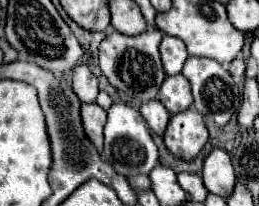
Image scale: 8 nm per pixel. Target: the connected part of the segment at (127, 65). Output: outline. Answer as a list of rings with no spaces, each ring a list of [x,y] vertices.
[[[148,29],[136,37],[128,37],[118,31],[112,31],[112,35],[108,35],[100,43],[100,69],[104,77],[110,81],[110,85],[140,103],[156,99],[160,85],[166,77],[158,53],[160,41],[162,41],[162,33],[158,29]]]

